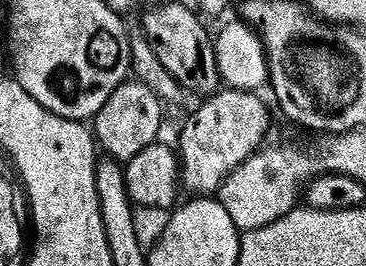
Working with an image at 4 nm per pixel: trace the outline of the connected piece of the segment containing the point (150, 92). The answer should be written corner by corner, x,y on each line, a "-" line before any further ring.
127,80
100,108
100,112
92,120
92,133
97,145
115,162
127,163
136,160
144,148
155,145
159,141
158,133
162,130
162,109
164,103
155,92
153,85
141,80

